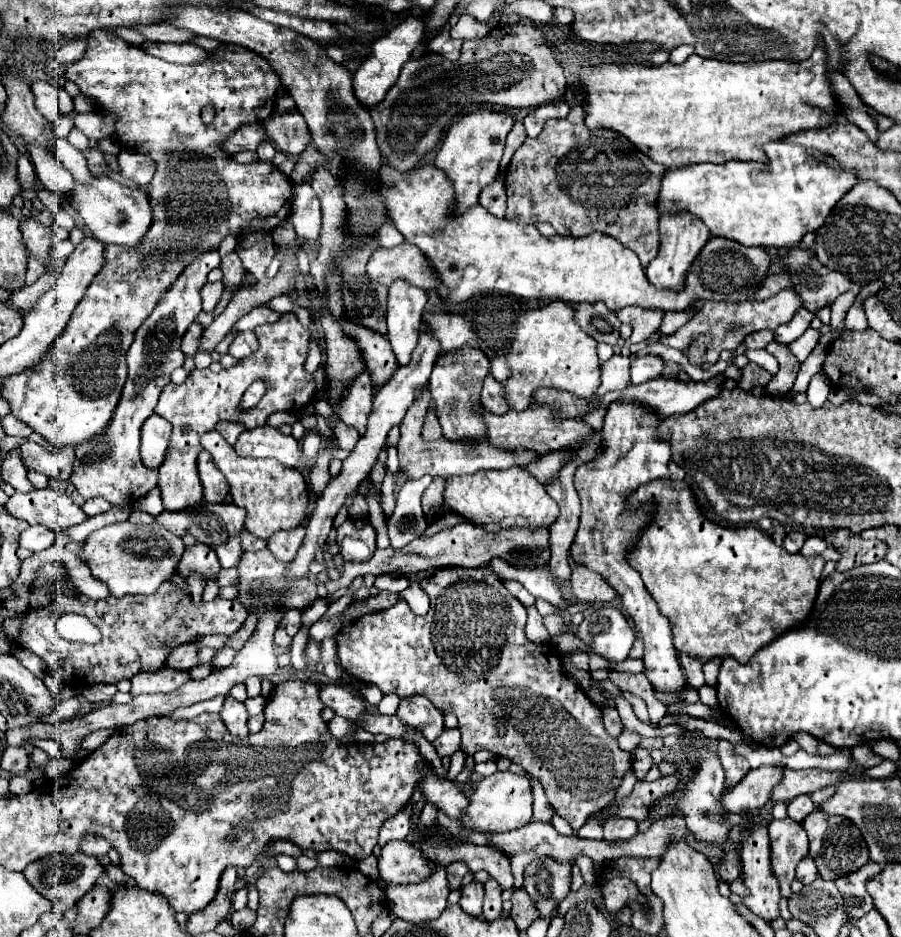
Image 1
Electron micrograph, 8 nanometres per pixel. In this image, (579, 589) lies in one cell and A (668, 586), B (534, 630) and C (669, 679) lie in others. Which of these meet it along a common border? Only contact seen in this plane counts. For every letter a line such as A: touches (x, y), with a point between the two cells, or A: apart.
A: apart
B: apart
C: touches (601, 577)

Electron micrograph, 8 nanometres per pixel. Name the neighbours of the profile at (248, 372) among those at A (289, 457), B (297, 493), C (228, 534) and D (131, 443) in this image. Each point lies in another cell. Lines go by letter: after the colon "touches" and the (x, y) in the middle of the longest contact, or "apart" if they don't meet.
A: touches (255, 427)
B: touches (203, 434)
C: touches (183, 509)
D: touches (158, 396)

